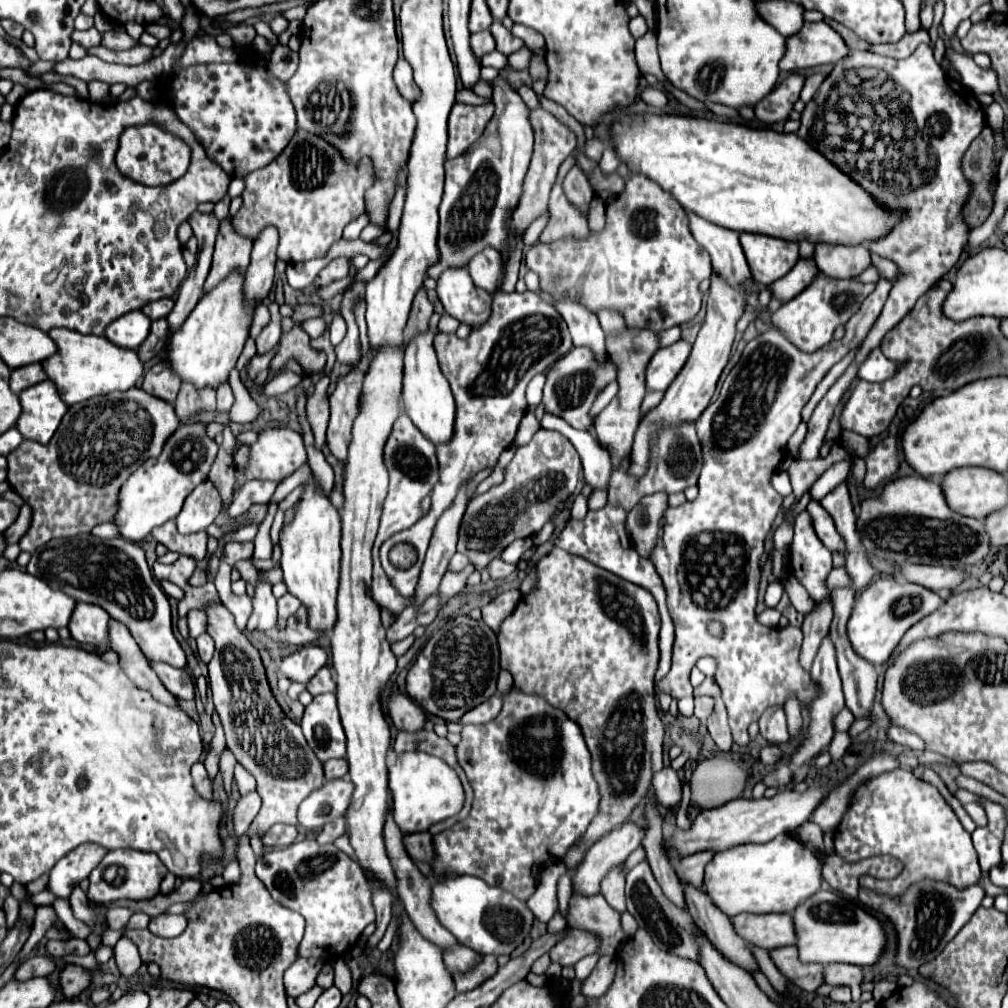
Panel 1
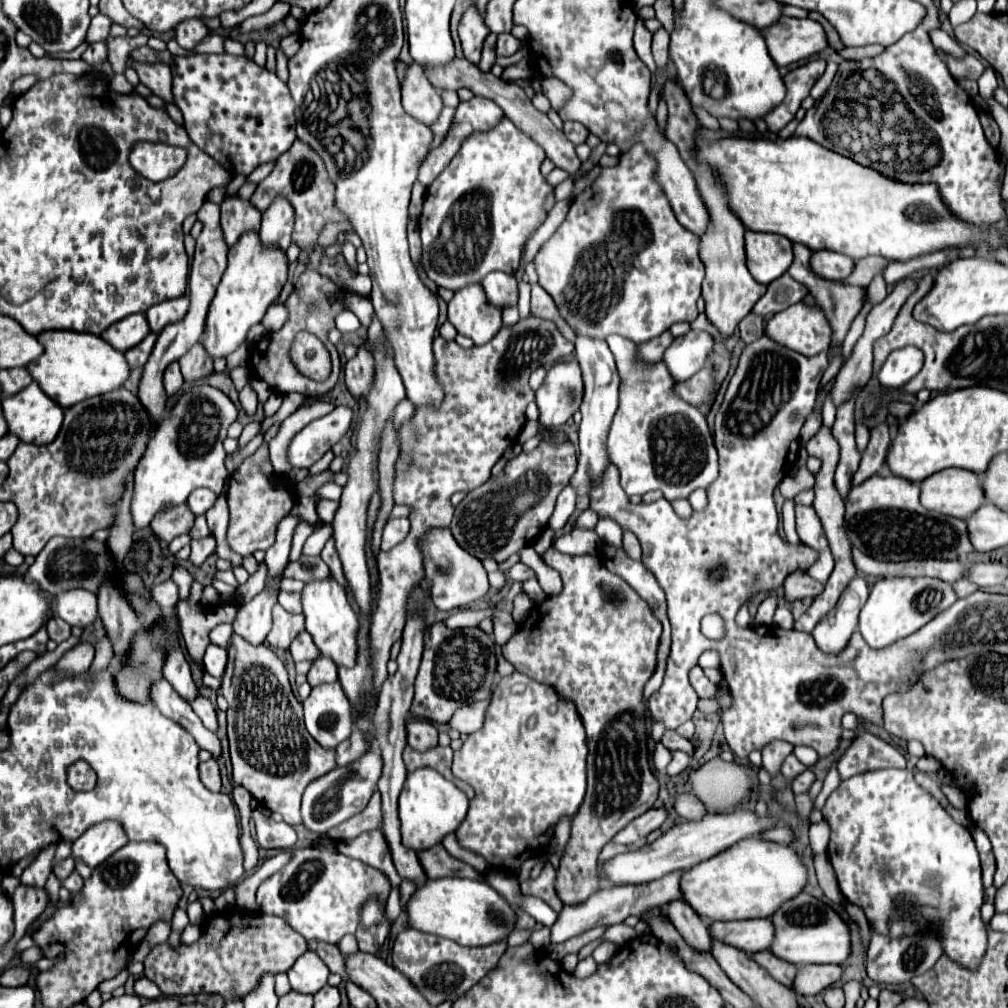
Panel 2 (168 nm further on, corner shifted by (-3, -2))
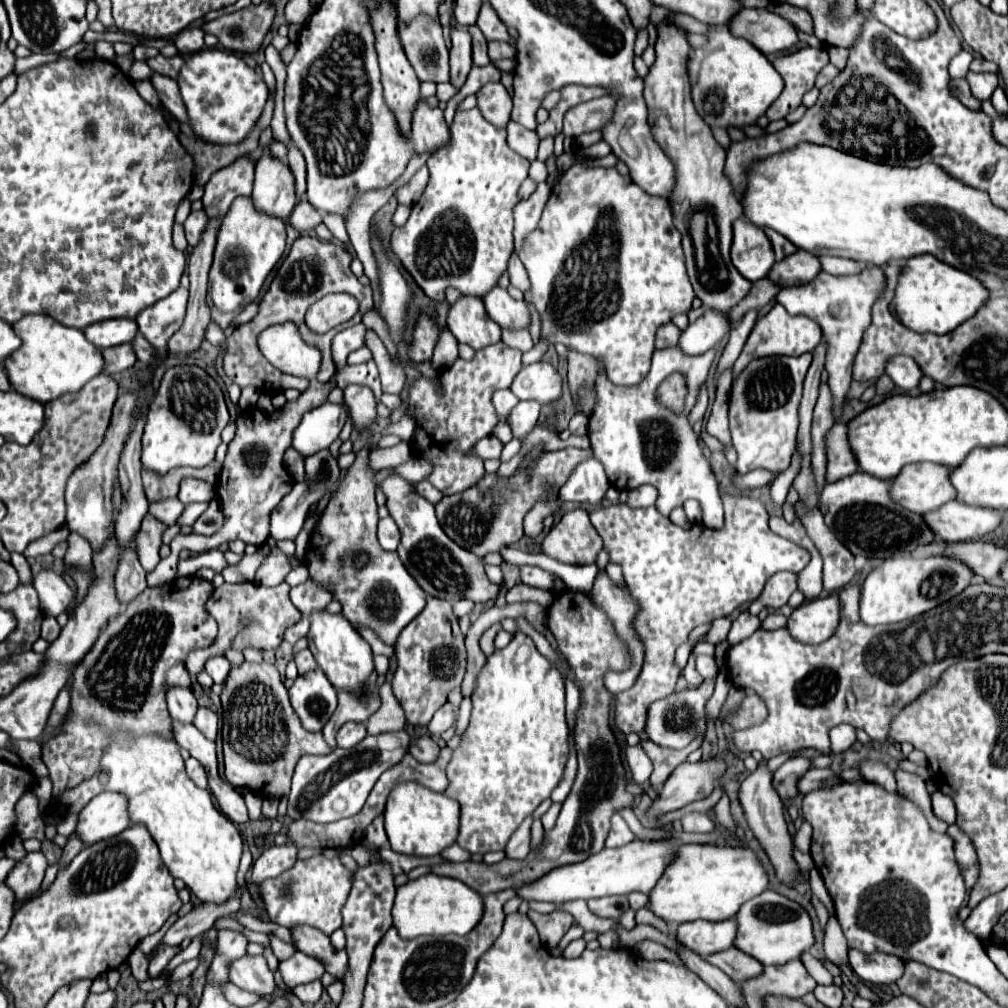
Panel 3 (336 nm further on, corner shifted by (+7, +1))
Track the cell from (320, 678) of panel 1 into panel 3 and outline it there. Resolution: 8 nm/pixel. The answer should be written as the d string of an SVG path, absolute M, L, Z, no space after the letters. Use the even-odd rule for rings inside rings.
M304 649L298 655L294 655L294 661L296 661L296 667L298 667L298 675L304 675L308 671L318 669L318 663L316 663L314 655L310 653L310 649Z

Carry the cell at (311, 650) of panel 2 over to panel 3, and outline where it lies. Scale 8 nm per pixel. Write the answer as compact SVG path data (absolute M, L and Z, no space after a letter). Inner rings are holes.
M304 615L296 625L292 625L292 627L286 629L284 641L288 641L290 645L294 645L298 639L306 637L306 633L308 633L308 615Z

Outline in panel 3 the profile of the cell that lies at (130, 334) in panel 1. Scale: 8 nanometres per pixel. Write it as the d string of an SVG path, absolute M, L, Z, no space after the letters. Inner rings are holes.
M108 319L88 325L84 329L84 335L98 349L106 349L106 347L122 345L124 341L132 341L138 335L138 325L134 319Z

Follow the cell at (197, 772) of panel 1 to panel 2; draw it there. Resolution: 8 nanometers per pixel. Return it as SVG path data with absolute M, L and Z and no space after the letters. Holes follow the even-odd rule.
M214 760L200 762L198 772L200 772L202 784L204 784L208 790L220 792L220 770L218 770L218 764L214 764Z

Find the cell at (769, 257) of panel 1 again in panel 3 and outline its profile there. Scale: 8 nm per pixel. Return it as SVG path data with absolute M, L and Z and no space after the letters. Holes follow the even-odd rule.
M744 217L734 223L732 263L748 281L758 281L766 277L776 263L772 243L766 233Z

